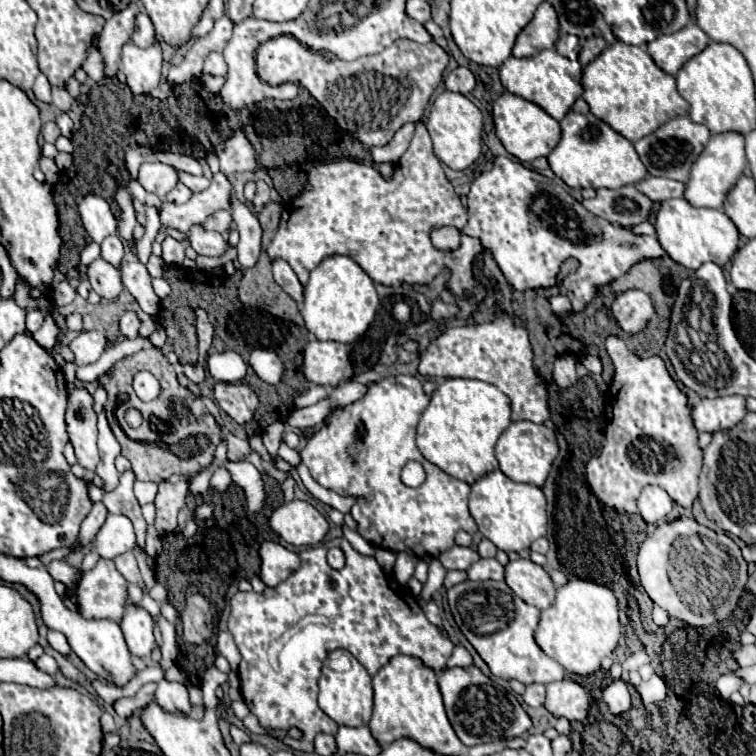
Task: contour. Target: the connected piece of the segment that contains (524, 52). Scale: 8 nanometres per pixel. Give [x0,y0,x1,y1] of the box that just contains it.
[513,1,559,59]

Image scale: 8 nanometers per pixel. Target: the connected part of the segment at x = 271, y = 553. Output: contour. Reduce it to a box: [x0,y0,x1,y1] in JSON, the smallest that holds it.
[259,541,299,587]

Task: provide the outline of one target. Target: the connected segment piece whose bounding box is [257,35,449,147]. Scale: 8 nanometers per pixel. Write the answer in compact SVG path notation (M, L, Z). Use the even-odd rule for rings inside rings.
M279 35L275 39L269 39L257 49L257 75L263 81L267 81L269 85L281 85L287 81L301 83L323 105L323 109L337 121L341 129L353 133L367 147L389 143L401 125L417 123L423 117L423 111L433 91L441 83L443 71L447 65L449 65L449 55L435 41L421 45L411 39L397 39L383 53L363 57L351 63L335 59L335 57L325 59L321 53L313 53L309 47L301 45L295 37L289 37L289 35Z

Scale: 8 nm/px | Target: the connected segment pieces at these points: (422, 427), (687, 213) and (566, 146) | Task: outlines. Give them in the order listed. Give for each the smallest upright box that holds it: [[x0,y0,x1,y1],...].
[[417,379,511,483],[657,199,739,269],[549,111,647,189]]

